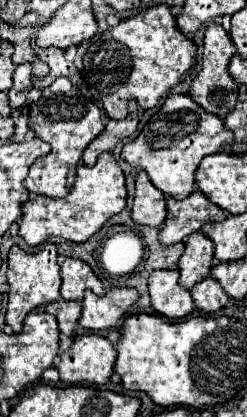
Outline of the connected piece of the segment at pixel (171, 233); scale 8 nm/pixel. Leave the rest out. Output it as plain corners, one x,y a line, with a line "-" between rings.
198,190
192,192
184,200
172,200
168,198
168,216
164,222
164,228
160,230
160,242
162,244
176,244
184,242
190,234
198,232
206,222
218,222
226,218
226,212
206,200
206,196

